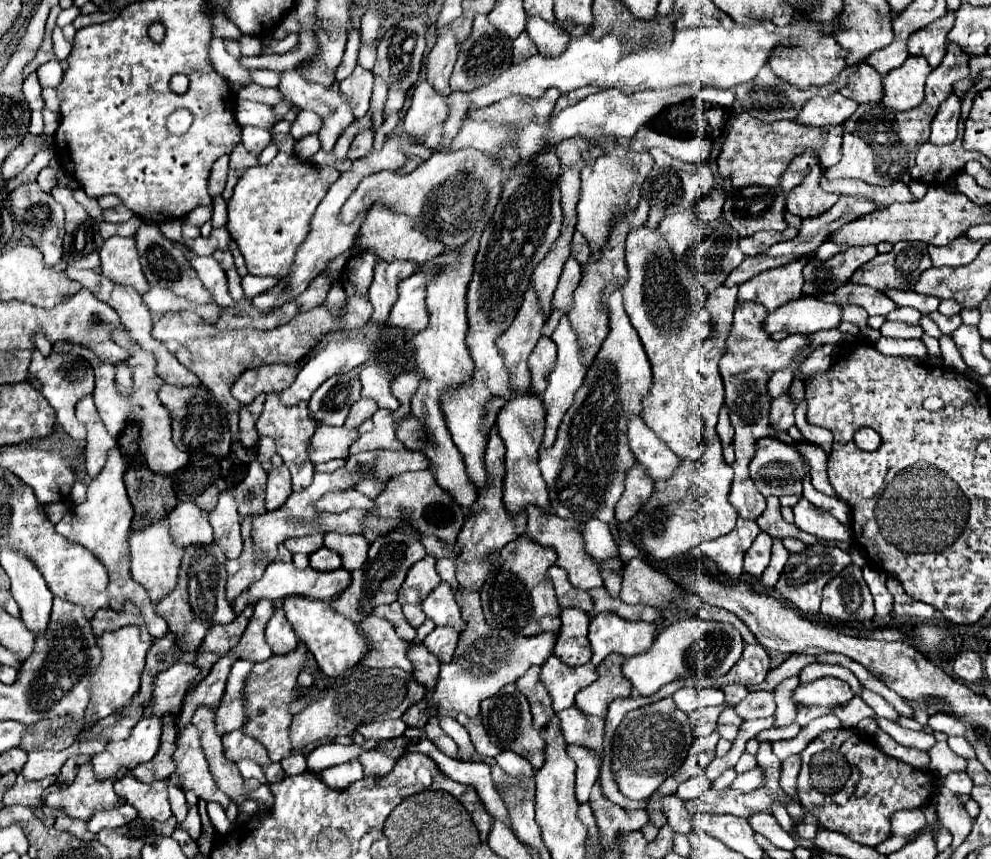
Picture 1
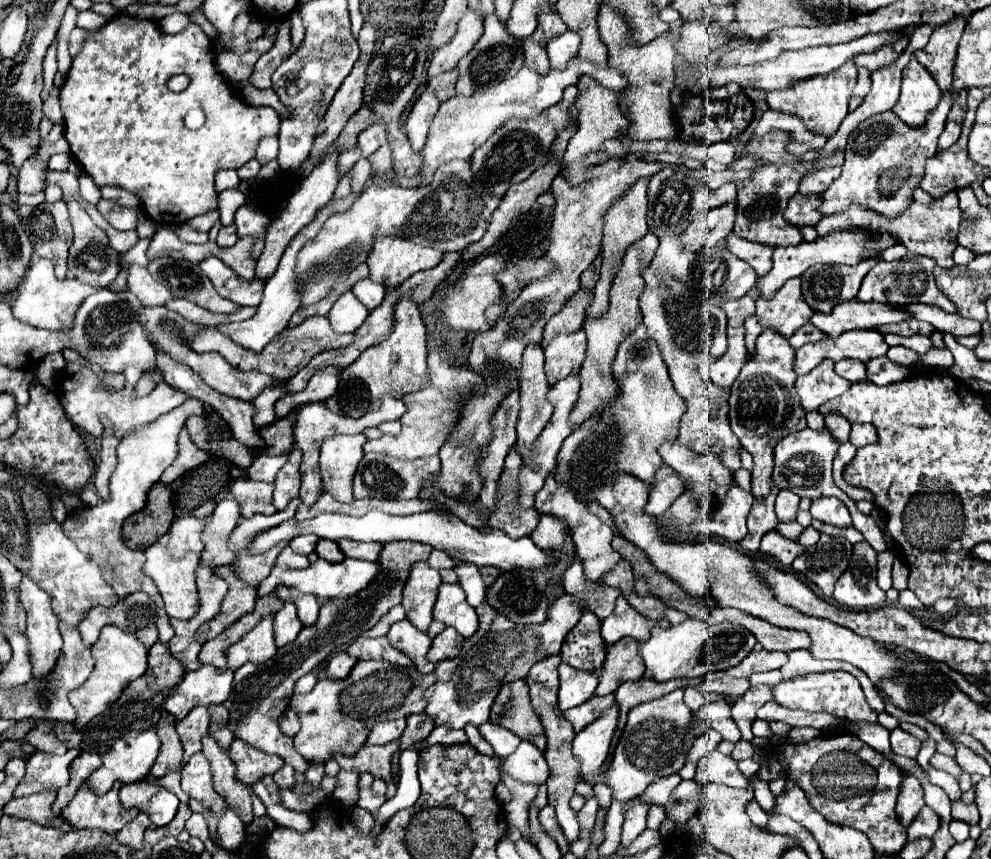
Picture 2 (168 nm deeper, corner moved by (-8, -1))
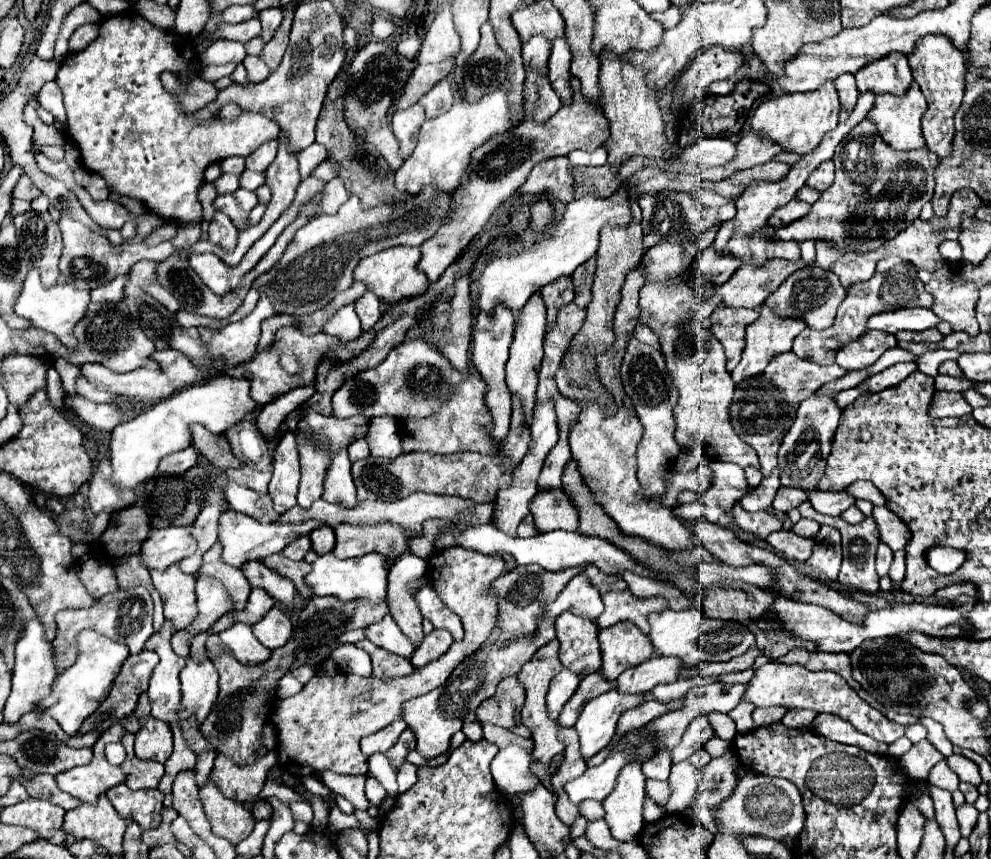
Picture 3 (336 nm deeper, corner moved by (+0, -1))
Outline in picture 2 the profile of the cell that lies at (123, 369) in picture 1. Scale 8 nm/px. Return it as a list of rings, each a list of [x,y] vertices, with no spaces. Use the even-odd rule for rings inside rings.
[[[71,362],[71,364],[65,366],[65,374],[67,374],[67,380],[65,380],[65,388],[67,388],[67,390],[63,390],[63,394],[59,394],[59,400],[61,400],[61,404],[63,404],[65,412],[67,412],[67,416],[71,418],[71,422],[73,422],[77,428],[81,428],[81,430],[85,430],[85,432],[89,432],[89,434],[93,434],[93,436],[101,436],[101,434],[105,432],[105,426],[103,426],[103,422],[99,420],[101,416],[107,416],[109,422],[111,422],[111,426],[113,426],[115,436],[117,436],[117,438],[123,438],[129,430],[133,430],[133,428],[137,428],[137,426],[141,426],[141,424],[153,422],[157,416],[171,412],[175,406],[183,404],[183,402],[189,398],[189,396],[185,396],[183,392],[177,392],[175,388],[169,388],[165,382],[159,382],[157,388],[155,388],[151,394],[147,394],[147,396],[141,398],[141,396],[134,393],[134,386],[142,376],[142,372],[139,368],[134,366],[124,371],[126,378],[125,387],[115,393],[101,390],[101,388],[99,388],[99,378],[97,378],[87,366],[81,366],[81,364],[73,364],[73,362]]]

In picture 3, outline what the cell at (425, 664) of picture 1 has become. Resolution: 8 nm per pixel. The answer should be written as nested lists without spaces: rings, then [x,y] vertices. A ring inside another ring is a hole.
[[[387,614],[381,622],[375,622],[375,624],[367,626],[365,634],[379,648],[383,648],[387,652],[393,652],[397,656],[403,656],[407,660],[411,660],[411,656],[415,652],[413,642],[399,630],[399,626],[391,618],[391,614]]]

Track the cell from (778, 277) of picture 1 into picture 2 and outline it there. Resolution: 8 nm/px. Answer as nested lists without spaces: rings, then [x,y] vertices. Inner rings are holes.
[[[787,280],[773,300],[757,300],[755,316],[745,320],[749,356],[753,356],[755,340],[763,330],[773,330],[783,338],[791,338],[811,316],[813,310],[801,300],[801,280]]]

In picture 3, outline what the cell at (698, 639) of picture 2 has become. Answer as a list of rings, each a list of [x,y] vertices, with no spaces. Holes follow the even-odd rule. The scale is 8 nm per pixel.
[[[689,608],[681,612],[665,610],[661,614],[649,616],[651,632],[649,640],[655,648],[657,656],[675,656],[681,660],[683,668],[695,668],[701,660],[707,662],[729,662],[735,656],[741,656],[755,644],[755,634],[737,622],[725,620],[709,620],[703,616],[699,608]]]

